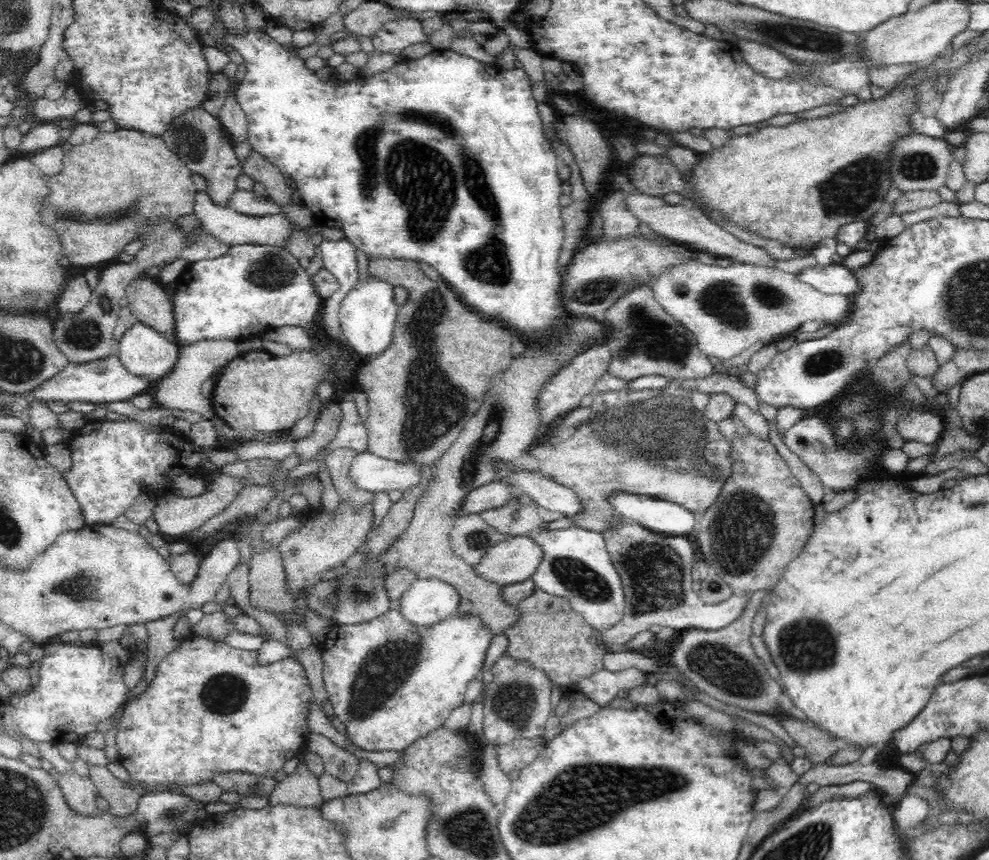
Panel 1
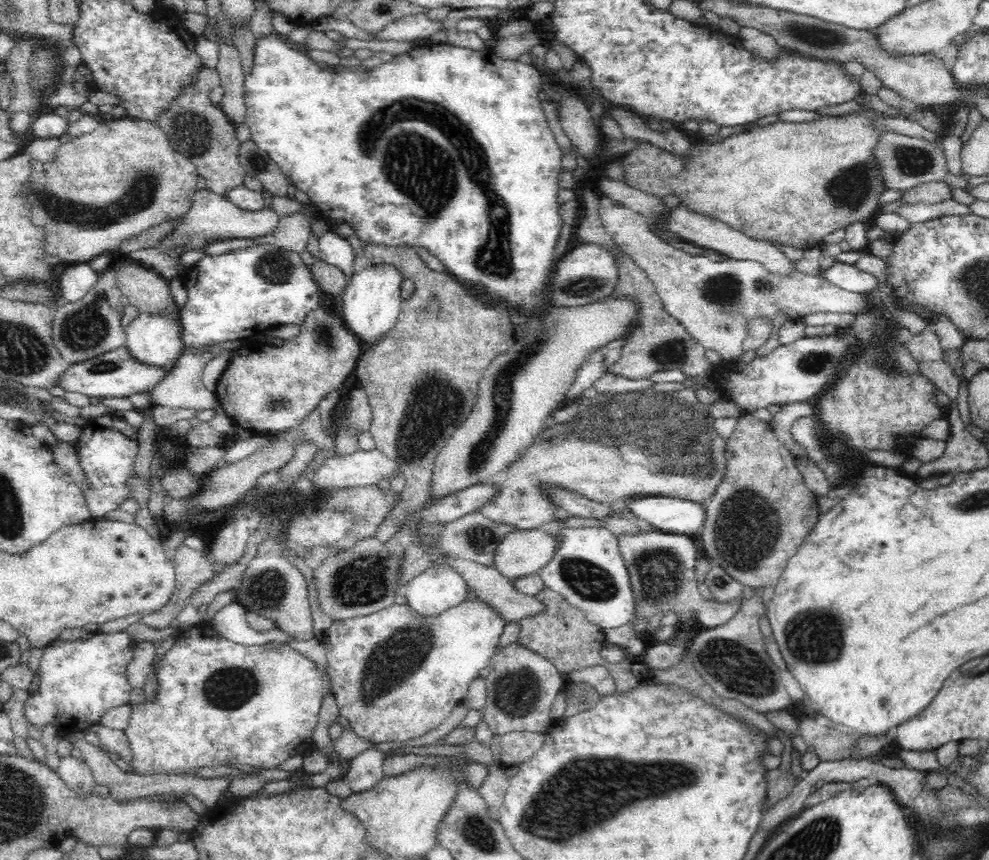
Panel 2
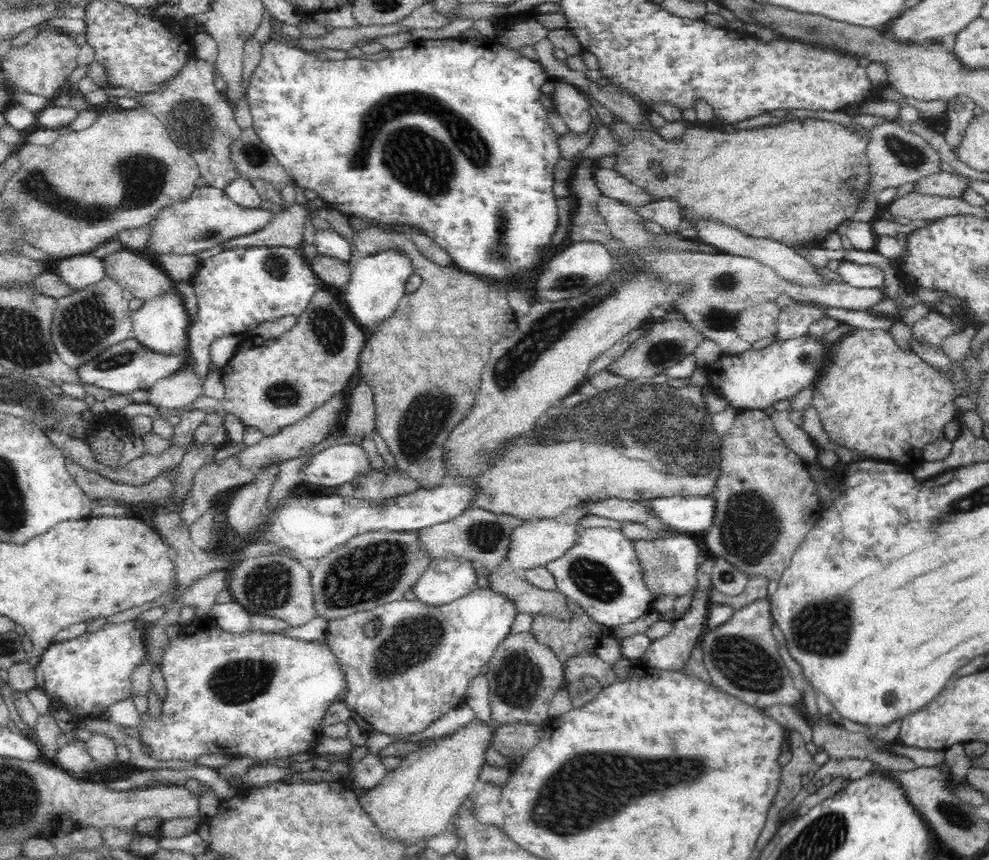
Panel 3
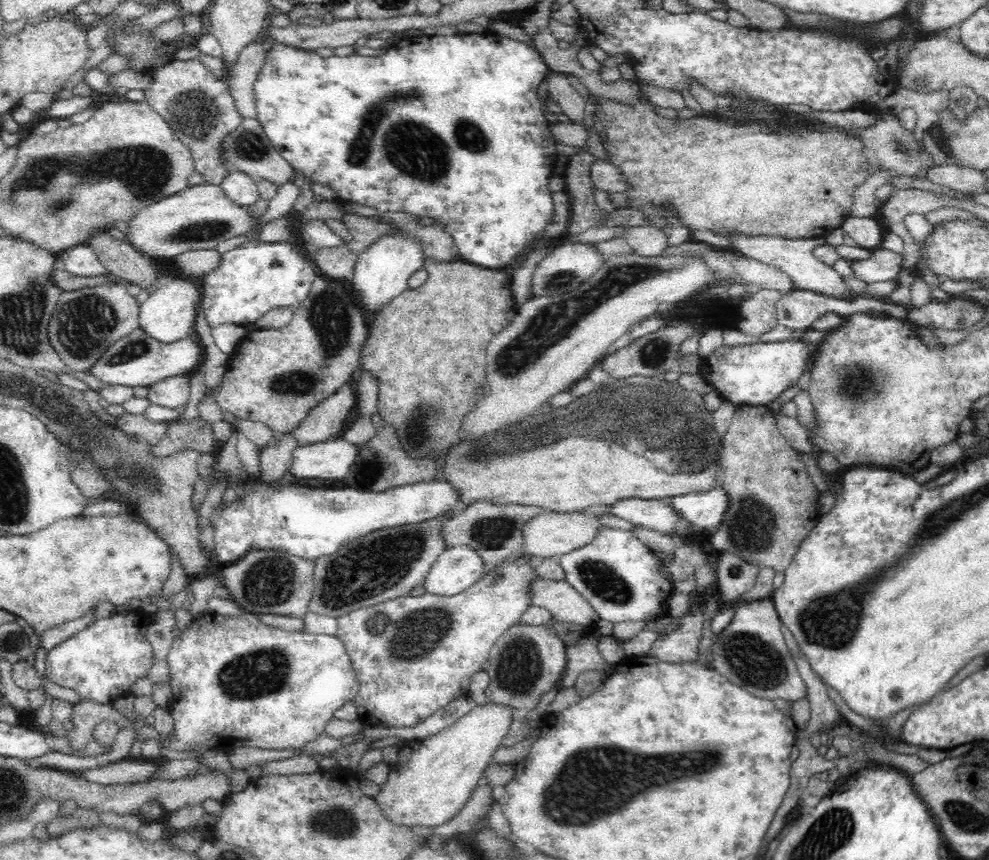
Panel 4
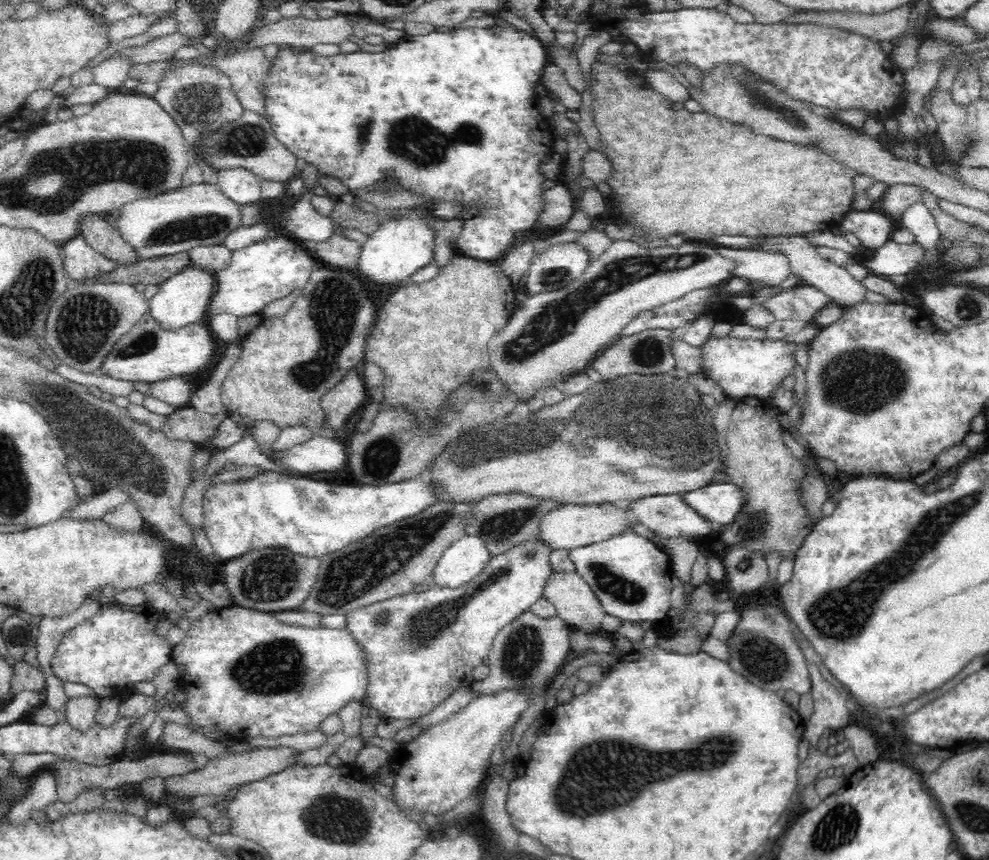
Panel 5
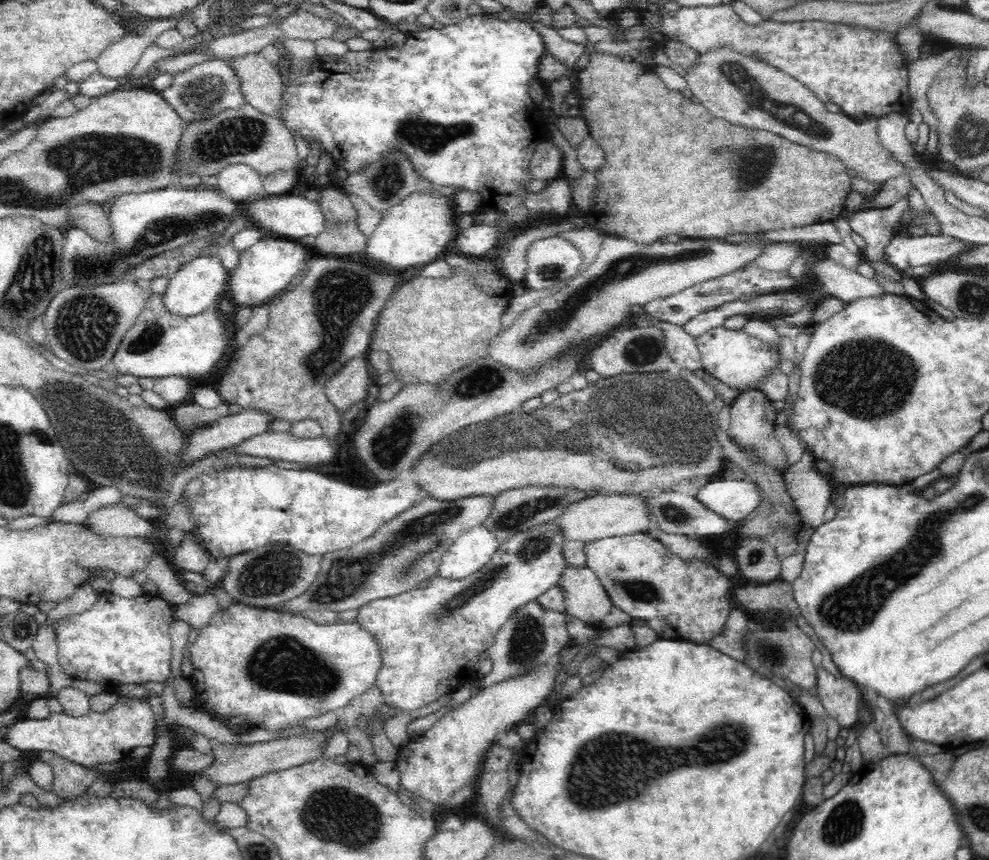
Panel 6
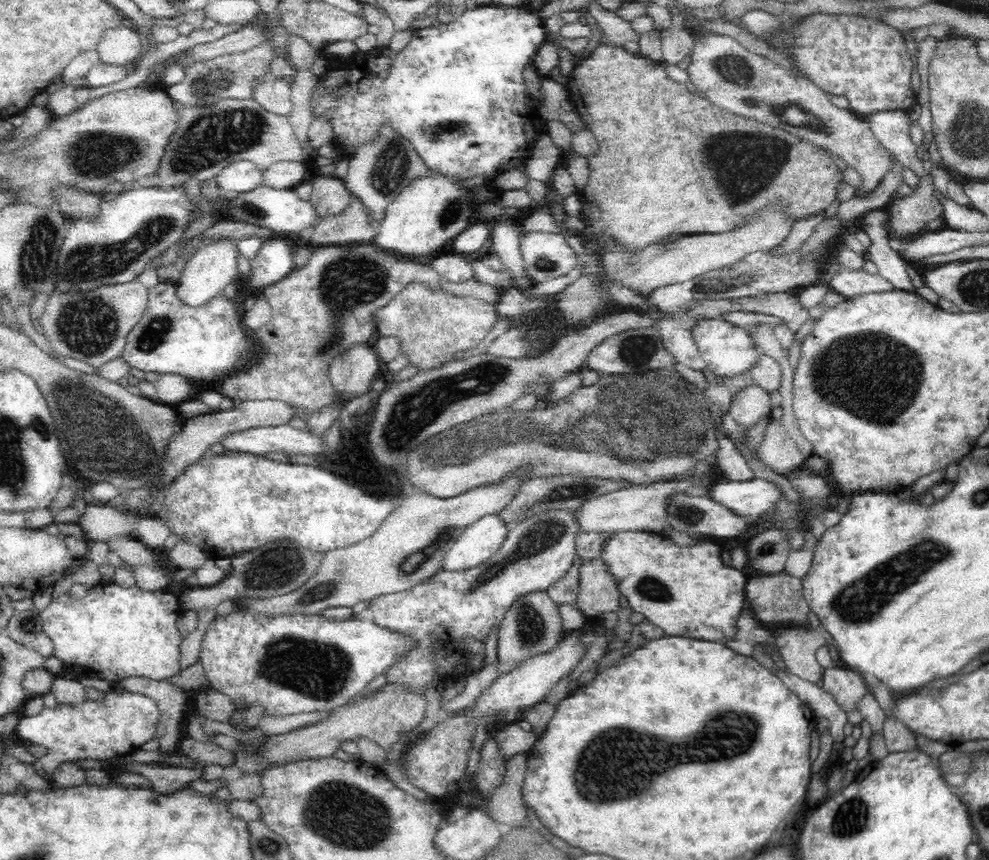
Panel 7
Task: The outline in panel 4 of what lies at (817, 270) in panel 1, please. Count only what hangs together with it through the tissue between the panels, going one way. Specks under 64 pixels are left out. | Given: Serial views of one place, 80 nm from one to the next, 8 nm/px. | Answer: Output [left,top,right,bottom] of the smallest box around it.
[850,246,904,284]

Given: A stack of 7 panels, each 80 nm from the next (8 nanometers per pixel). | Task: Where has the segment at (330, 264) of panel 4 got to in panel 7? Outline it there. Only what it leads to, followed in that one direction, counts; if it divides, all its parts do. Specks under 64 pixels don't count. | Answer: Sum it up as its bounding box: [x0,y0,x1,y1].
[309,193,380,248]

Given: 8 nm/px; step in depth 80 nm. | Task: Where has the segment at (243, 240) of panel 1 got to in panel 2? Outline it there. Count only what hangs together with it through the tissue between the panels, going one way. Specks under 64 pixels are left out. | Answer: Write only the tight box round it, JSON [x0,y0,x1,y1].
[158,188,279,253]

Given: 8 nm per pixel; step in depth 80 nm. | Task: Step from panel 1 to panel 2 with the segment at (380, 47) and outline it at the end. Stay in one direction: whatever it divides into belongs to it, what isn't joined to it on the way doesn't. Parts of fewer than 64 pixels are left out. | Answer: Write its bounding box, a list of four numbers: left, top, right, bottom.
[373,9,444,42]

